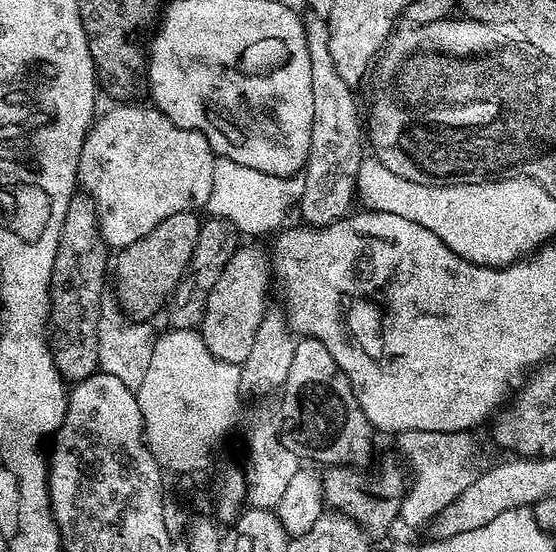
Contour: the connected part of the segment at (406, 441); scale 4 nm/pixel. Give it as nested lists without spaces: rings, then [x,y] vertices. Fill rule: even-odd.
[[[405,430],[396,442],[414,469],[414,483],[402,498],[400,518],[410,526],[422,526],[452,504],[478,478],[480,466],[474,455],[474,442],[466,432]]]

